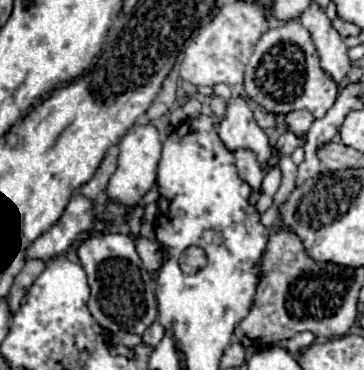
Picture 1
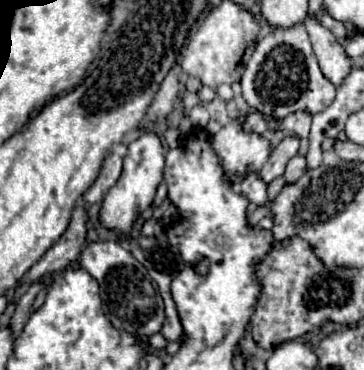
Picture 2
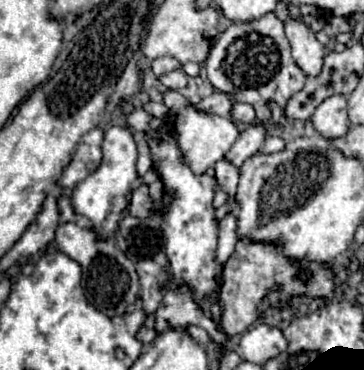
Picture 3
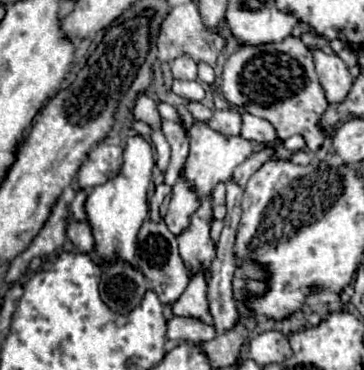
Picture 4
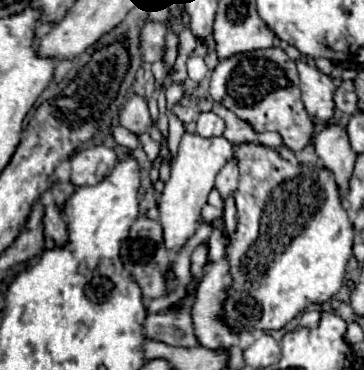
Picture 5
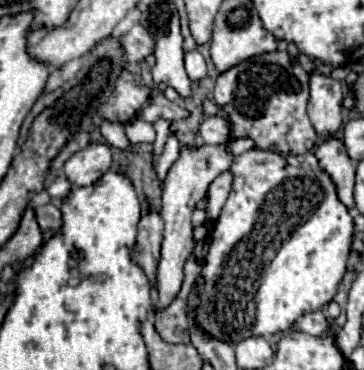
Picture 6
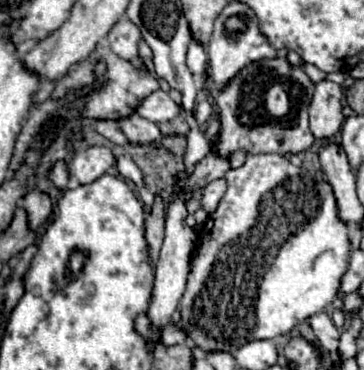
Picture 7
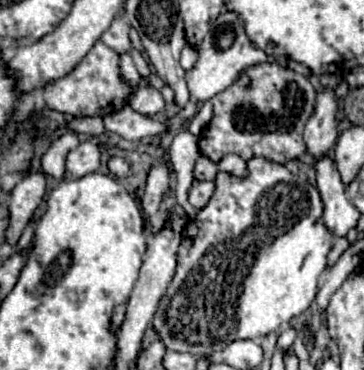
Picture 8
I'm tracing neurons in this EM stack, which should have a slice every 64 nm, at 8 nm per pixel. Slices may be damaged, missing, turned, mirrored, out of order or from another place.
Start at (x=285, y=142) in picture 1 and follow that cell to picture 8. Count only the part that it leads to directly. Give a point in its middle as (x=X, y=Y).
(x=198, y=195)

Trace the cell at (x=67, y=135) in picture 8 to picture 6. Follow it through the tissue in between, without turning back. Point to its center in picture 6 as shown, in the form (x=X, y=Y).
(x=60, y=188)

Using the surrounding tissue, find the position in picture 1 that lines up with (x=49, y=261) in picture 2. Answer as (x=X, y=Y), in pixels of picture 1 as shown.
(x=39, y=249)

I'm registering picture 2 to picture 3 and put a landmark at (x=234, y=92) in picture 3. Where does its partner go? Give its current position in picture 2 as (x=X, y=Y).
(x=265, y=114)

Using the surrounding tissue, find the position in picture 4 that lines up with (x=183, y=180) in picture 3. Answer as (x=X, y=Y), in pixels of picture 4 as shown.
(x=194, y=189)

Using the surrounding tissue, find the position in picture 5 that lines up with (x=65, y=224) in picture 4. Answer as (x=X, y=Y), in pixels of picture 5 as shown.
(x=49, y=226)

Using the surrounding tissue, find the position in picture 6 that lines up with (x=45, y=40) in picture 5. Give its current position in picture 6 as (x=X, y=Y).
(x=50, y=32)

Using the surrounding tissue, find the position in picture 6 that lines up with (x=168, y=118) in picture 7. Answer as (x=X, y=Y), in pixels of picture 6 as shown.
(x=166, y=119)

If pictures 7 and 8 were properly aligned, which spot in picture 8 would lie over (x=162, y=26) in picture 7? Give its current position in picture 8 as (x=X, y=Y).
(x=159, y=26)

